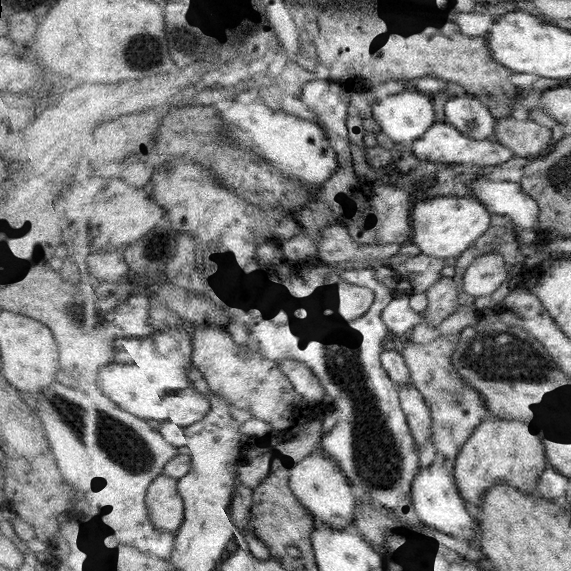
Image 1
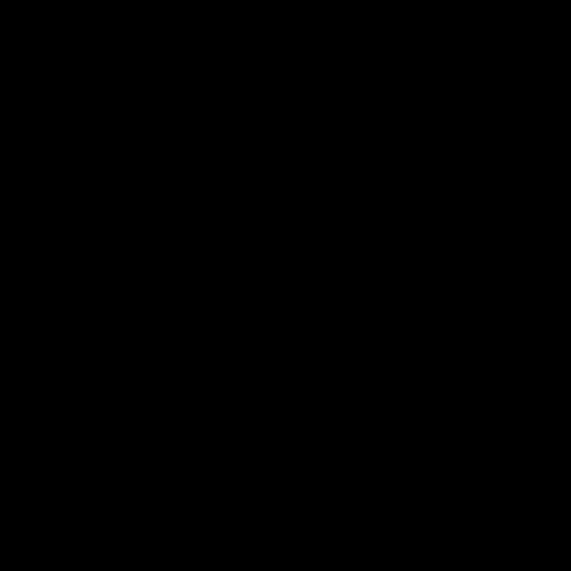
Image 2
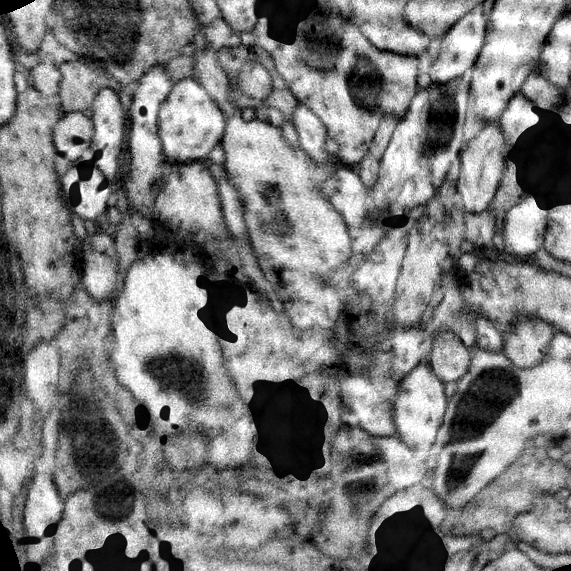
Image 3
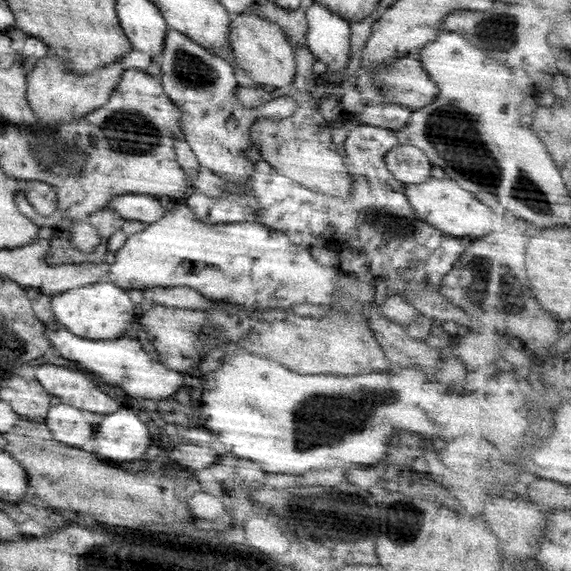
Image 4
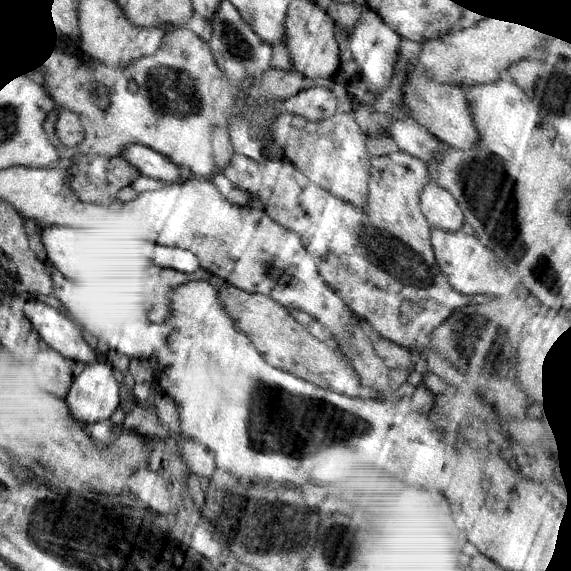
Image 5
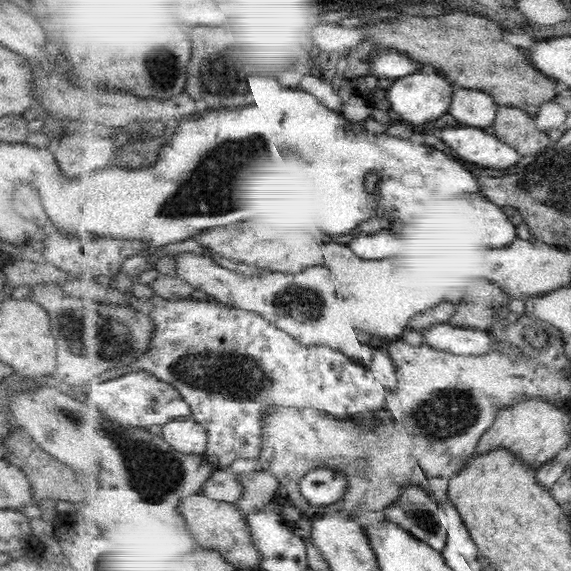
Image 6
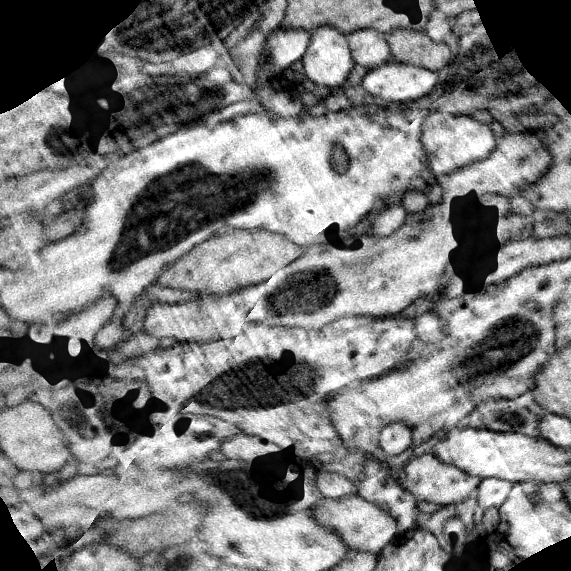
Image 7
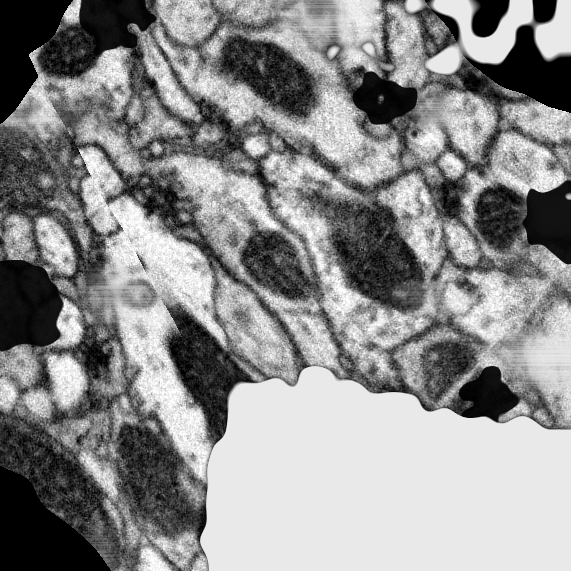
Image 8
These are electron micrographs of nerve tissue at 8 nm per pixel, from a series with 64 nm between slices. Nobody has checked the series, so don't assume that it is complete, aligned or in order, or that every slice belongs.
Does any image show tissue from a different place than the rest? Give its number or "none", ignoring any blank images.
none

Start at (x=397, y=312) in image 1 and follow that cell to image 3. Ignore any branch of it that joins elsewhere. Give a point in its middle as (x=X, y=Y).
(x=311, y=129)

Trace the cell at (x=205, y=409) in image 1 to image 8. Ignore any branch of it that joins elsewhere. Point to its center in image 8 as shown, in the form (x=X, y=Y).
(x=464, y=249)

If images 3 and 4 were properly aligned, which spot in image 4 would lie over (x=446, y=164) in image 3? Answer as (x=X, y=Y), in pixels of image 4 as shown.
(x=236, y=90)

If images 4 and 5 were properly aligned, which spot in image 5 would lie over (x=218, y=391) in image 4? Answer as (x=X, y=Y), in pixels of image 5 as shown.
(x=188, y=353)

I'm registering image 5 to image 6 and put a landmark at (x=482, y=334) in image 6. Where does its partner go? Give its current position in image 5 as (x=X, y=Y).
(x=119, y=155)

